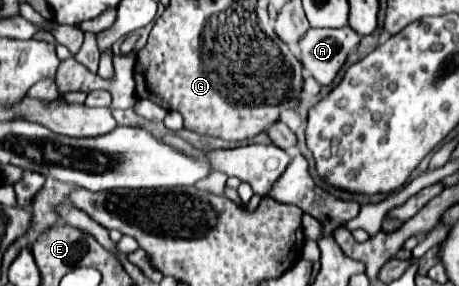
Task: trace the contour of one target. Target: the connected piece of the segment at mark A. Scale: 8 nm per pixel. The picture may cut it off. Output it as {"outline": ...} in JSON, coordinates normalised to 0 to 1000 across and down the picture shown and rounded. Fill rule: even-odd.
{"outline":[[[763,91],[736,105],[675,98],[654,140],[658,224],[702,301],[719,301],[754,217],[758,175],[780,154],[784,126]]]}

